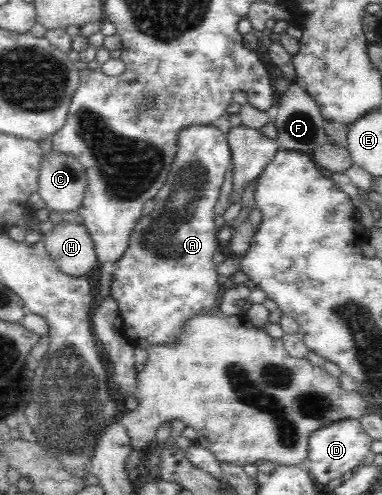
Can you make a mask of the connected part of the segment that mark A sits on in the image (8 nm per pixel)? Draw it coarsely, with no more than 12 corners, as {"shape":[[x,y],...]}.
{"shape":[[190,125],[112,266],[134,343],[164,345],[224,287],[227,136]]}

